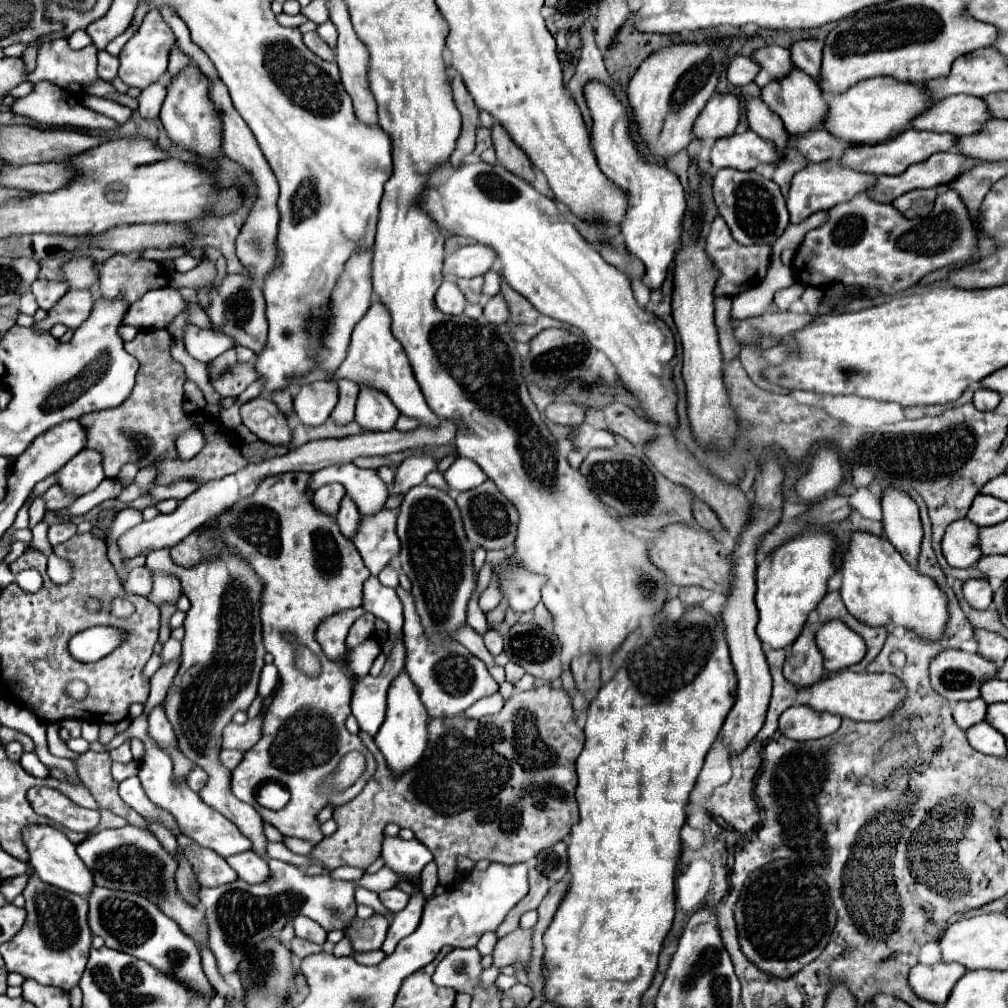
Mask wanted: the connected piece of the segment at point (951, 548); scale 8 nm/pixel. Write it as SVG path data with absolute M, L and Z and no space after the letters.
M967 517L953 521L943 537L943 555L951 567L973 567L983 557L979 549L979 527Z

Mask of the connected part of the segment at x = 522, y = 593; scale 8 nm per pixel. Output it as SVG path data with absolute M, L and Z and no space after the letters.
M503 565L499 569L499 575L503 593L509 597L513 611L531 611L541 601L541 585L545 583L545 577L525 573L523 569L509 565Z

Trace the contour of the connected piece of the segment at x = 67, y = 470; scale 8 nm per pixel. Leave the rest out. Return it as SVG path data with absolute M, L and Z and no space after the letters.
M83 449L57 473L57 483L61 483L67 493L73 493L77 498L83 496L106 478L101 463L101 453L95 449Z

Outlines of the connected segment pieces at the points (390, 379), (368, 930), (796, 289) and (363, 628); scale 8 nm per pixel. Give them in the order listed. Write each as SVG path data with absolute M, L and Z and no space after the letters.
M375 299L371 303L369 311L363 315L363 319L355 325L353 335L351 335L351 343L349 343L349 351L347 351L347 359L341 363L335 372L335 380L353 379L357 383L369 383L377 389L383 389L403 415L419 419L421 425L437 425L439 419L429 409L429 405L425 403L425 397L419 389L419 383L413 377L409 359L407 359L401 343L391 333L389 311L381 309L381 305L383 303Z
M375 913L369 919L355 917L343 931L345 931L345 937L351 939L353 953L357 953L357 951L381 949L387 929L389 929L389 919Z
M795 283L795 285L789 287L789 289L777 291L777 293L775 293L775 305L777 305L781 311L787 311L789 305L791 305L793 301L797 301L803 291L805 291L805 285L801 285L801 283Z
M373 613L361 615L349 629L347 647L351 649L353 645L359 645L359 641L365 641L365 637L369 637L373 633L373 625L375 625L375 615Z

